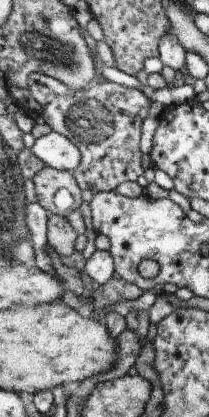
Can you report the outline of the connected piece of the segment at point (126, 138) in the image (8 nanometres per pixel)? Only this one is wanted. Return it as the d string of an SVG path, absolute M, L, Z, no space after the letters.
M41 73L28 76L28 91L42 107L36 120L70 140L80 152L80 162L71 171L80 191L88 189L92 193L110 192L119 183L136 181L143 174L138 143L150 101L142 92L114 82L96 80L88 82L81 90L72 90Z

